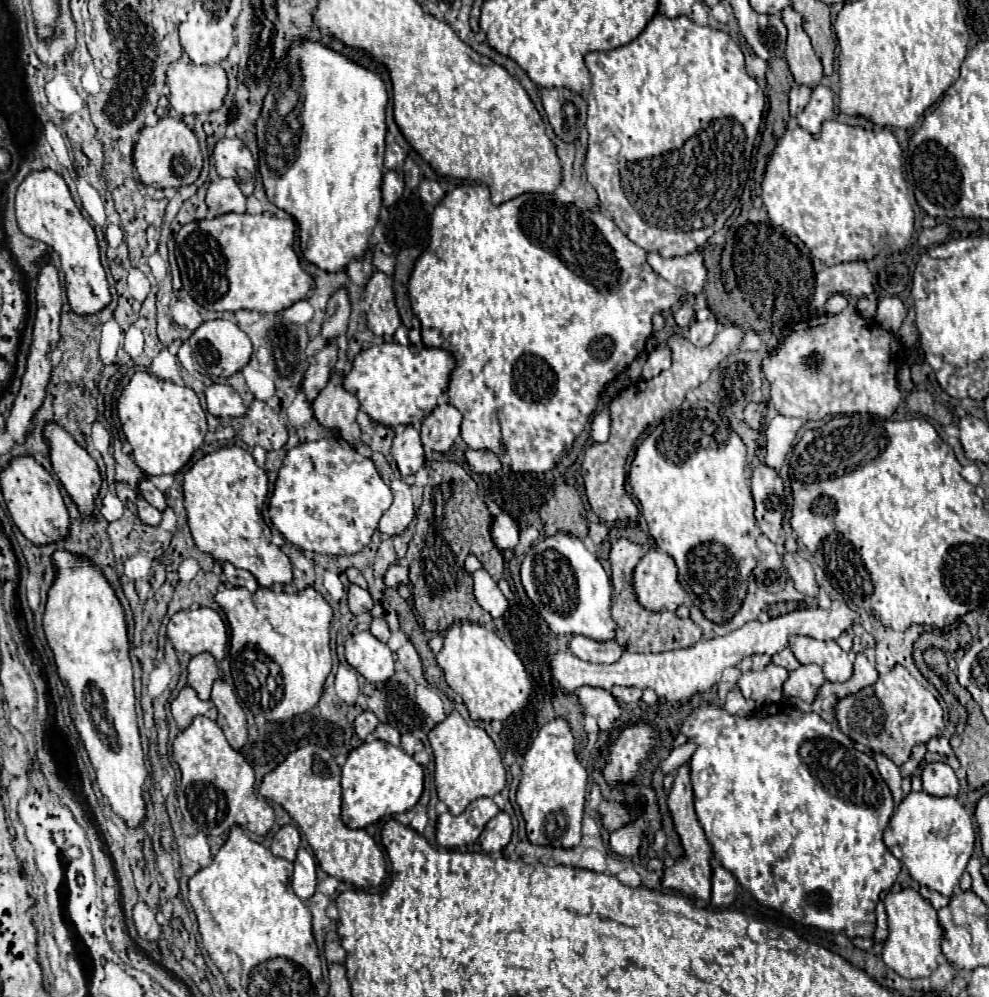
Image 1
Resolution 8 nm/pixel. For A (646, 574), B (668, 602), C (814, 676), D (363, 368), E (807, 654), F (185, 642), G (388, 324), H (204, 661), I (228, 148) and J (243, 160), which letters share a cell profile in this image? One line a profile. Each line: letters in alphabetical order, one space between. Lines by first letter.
A B
C
D
E
F
G
H
I J

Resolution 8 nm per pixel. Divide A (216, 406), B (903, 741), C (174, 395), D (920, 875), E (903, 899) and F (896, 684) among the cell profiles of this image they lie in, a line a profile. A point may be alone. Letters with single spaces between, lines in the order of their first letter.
A
B F
C
D
E

